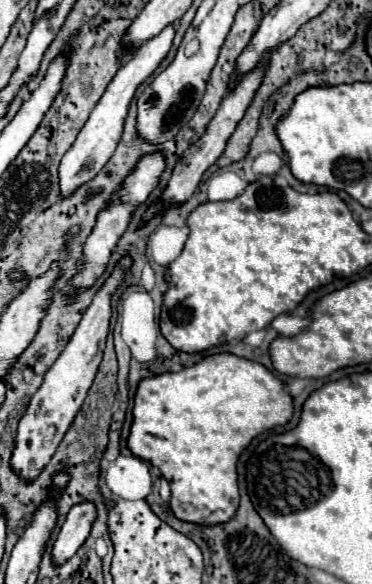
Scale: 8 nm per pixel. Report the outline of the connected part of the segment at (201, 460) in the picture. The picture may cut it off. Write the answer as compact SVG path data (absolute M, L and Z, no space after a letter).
M217 353L217 355L209 355L203 357L199 363L185 367L177 373L161 373L161 375L153 375L147 379L141 379L137 385L137 393L135 393L135 405L133 405L133 423L131 423L131 433L127 437L127 447L131 449L133 455L149 461L151 465L159 467L161 475L169 481L171 487L171 511L175 513L177 519L181 521L189 521L189 523L197 523L197 525L217 525L217 523L225 523L229 521L239 505L239 489L237 489L237 457L239 453L249 445L249 441L261 433L261 429L271 429L271 427L279 427L285 425L289 419L293 417L293 401L291 395L283 389L283 383L271 375L271 371L267 371L261 363L231 355L231 353Z

